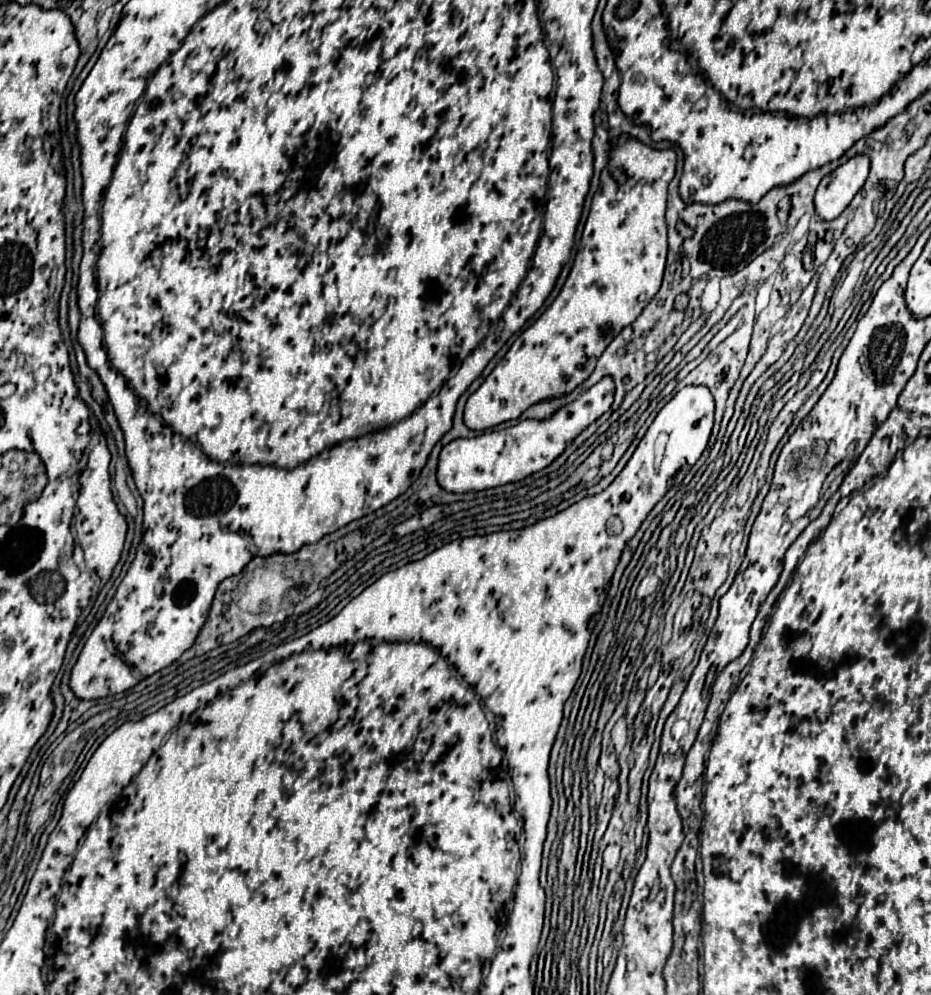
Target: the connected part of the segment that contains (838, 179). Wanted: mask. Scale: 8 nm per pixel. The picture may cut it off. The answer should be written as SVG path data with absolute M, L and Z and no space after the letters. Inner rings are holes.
M854 155L836 171L826 175L816 191L816 213L826 221L838 217L864 185L868 169L870 159L866 155Z

